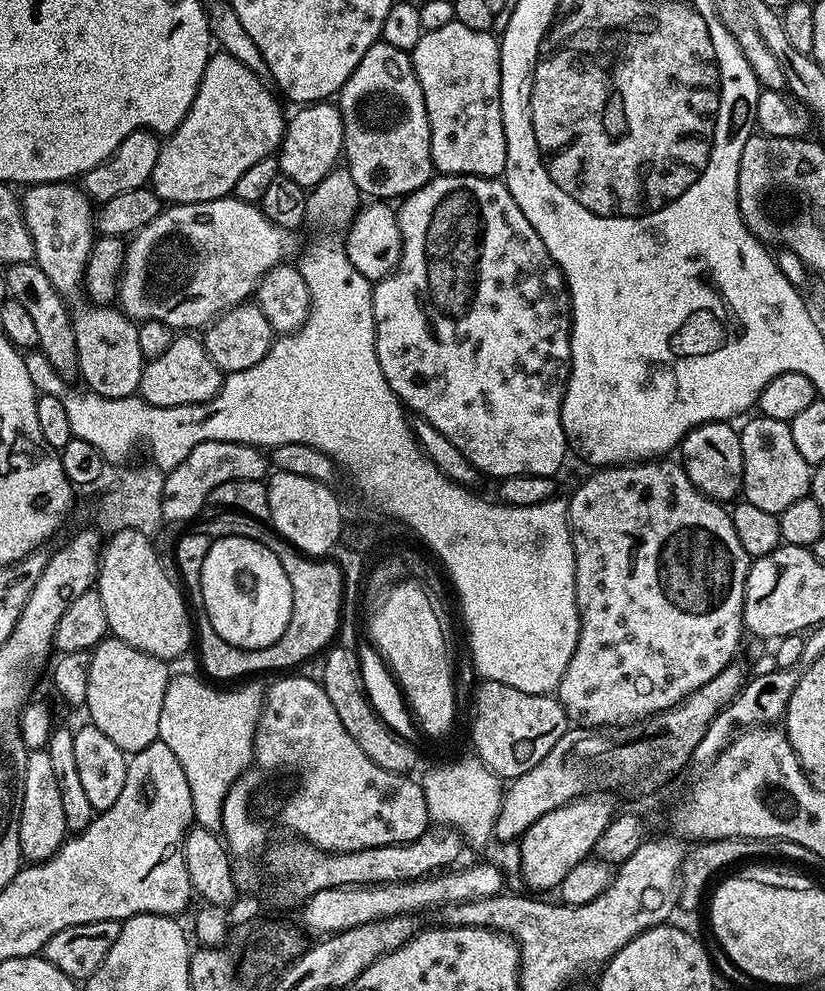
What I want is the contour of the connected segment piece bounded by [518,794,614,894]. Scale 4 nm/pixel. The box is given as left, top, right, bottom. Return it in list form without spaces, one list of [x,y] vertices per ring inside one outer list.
[[[588,794],[578,800],[571,800],[562,805],[558,810],[552,810],[550,814],[544,814],[526,830],[518,841],[520,847],[520,872],[524,880],[529,884],[531,891],[536,894],[548,894],[548,891],[559,889],[562,878],[578,866],[578,862],[589,859],[593,855],[598,838],[606,830],[606,826],[614,818],[606,818],[606,808],[602,808],[602,794]]]

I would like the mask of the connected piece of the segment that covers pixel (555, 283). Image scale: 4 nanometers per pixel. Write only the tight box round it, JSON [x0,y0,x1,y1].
[372,175,572,477]

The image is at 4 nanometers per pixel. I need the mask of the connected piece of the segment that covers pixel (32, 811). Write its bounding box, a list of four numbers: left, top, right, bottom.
[18,750,69,862]

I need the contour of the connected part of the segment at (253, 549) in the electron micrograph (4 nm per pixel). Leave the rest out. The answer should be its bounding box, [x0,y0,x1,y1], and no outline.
[202,536,292,650]

